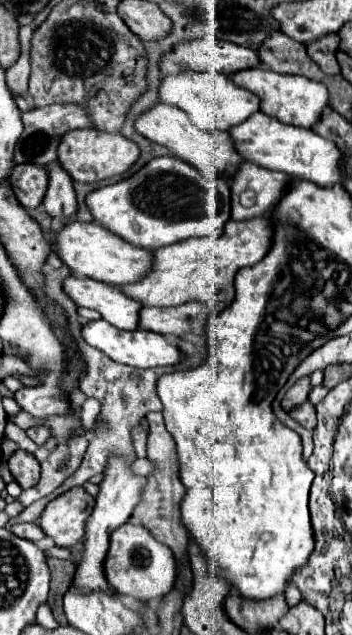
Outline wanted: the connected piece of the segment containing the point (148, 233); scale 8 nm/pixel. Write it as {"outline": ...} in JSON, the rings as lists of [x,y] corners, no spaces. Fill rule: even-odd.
{"outline":[[[164,155],[150,159],[128,179],[90,191],[86,207],[98,225],[134,247],[152,251],[188,237],[218,237],[230,217],[230,187],[222,195],[216,179],[202,175],[178,157]]]}

